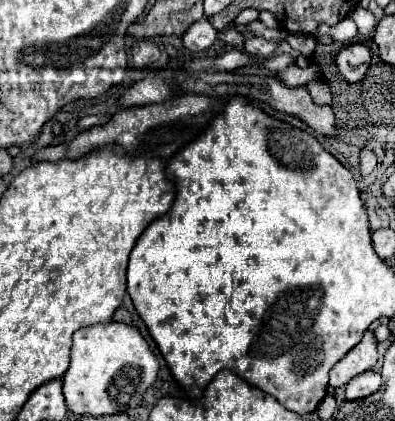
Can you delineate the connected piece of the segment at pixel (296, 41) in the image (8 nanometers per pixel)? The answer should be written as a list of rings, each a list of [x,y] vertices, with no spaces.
[[[287,34],[287,42],[293,50],[297,50],[303,56],[311,56],[317,46],[317,40],[309,34]]]

